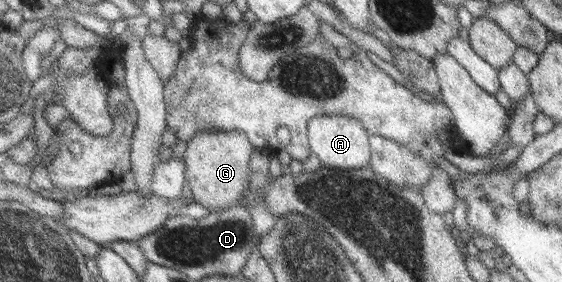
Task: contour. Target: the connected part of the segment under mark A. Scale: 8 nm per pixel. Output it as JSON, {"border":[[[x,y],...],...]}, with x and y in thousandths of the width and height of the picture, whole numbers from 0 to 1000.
{"border":[[[560,408],[544,433],[548,543],[569,578],[569,589],[580,596],[628,603],[655,592],[660,550],[655,479],[642,436],[614,408]]]}

